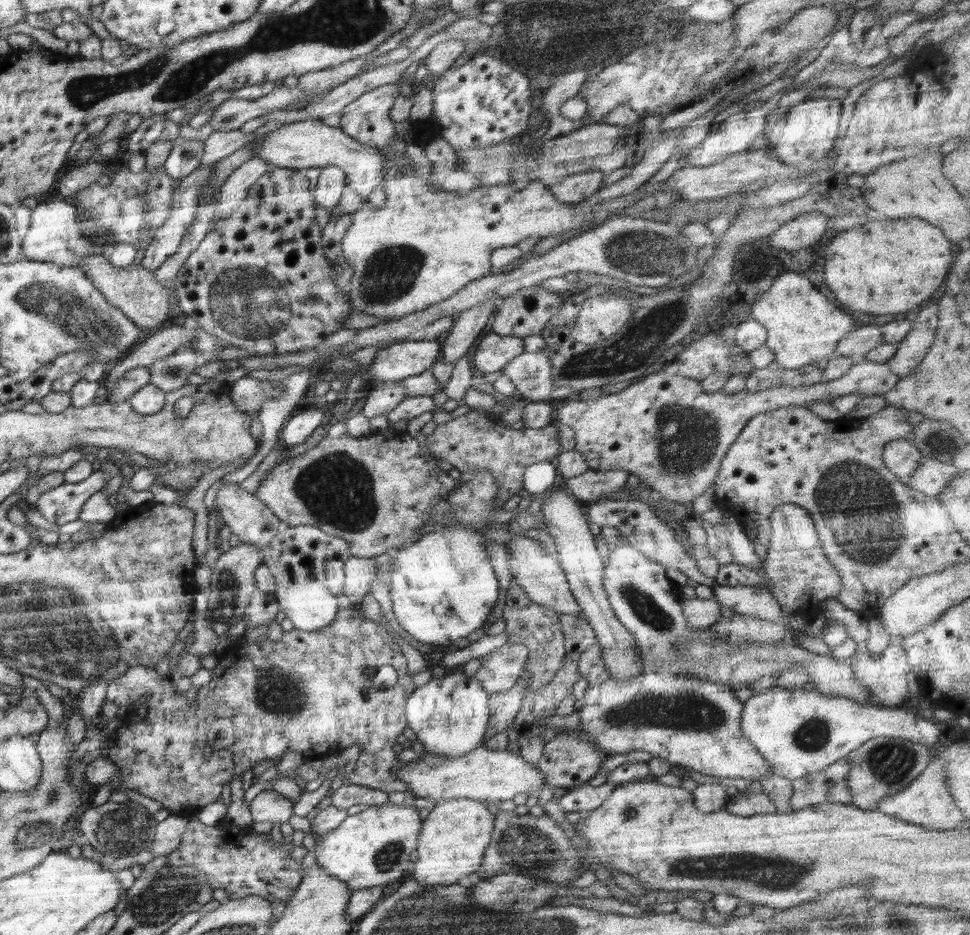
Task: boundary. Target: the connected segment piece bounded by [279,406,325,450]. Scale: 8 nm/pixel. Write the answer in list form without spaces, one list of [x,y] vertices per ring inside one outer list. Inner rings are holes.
[[[316,406],[314,408],[308,407],[305,412],[289,417],[279,434],[279,439],[281,439],[285,450],[305,442],[308,436],[320,426],[324,416],[324,412],[319,410],[319,406]]]

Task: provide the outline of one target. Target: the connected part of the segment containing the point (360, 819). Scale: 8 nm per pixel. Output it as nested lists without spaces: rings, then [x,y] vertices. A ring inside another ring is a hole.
[[[394,804],[352,810],[350,815],[330,833],[316,839],[316,864],[332,878],[342,880],[350,890],[374,886],[385,887],[410,872],[418,845],[422,818],[416,806]]]

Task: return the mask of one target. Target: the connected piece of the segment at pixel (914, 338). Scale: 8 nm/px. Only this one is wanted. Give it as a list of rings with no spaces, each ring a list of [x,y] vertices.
[[[930,302],[930,306],[922,312],[914,316],[911,330],[899,343],[898,352],[885,363],[889,370],[900,379],[916,372],[916,368],[920,366],[934,343],[938,330],[938,302]]]

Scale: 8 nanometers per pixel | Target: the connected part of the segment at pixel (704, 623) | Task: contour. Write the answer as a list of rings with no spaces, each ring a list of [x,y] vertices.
[[[693,598],[682,602],[682,615],[694,630],[710,628],[722,617],[721,604],[713,599]]]

